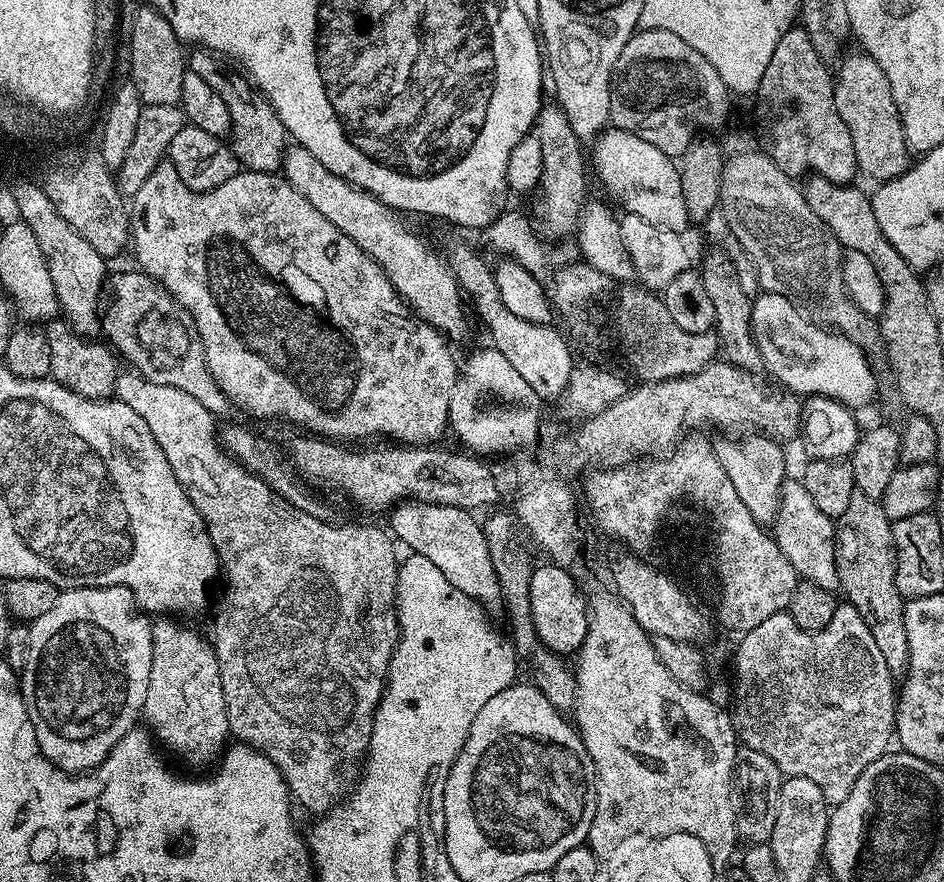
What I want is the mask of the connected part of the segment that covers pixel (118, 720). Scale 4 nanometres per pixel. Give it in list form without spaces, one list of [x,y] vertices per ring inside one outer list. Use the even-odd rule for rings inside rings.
[[[126,587],[102,588],[72,588],[61,591],[60,596],[42,614],[42,618],[31,621],[28,632],[28,657],[24,660],[24,672],[19,673],[20,693],[26,702],[26,710],[30,722],[34,726],[34,734],[38,738],[40,753],[49,760],[55,768],[73,774],[83,774],[98,767],[114,750],[114,746],[141,719],[146,698],[146,686],[150,682],[150,650],[152,649],[152,626],[149,617],[138,607],[130,589]]]

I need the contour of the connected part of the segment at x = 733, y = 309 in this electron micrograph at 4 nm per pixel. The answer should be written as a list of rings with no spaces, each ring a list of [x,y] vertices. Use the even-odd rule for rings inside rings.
[[[712,252],[705,258],[704,265],[699,265],[698,271],[706,286],[706,294],[714,306],[715,333],[718,335],[719,343],[724,348],[728,347],[728,363],[753,374],[759,373],[764,368],[764,359],[756,345],[756,337],[752,335],[752,300],[747,290],[740,285],[735,262],[720,252]]]

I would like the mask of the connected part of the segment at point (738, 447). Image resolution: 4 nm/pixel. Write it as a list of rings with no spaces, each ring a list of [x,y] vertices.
[[[748,434],[745,440],[736,438],[720,438],[714,447],[718,462],[722,462],[722,470],[734,482],[734,490],[738,490],[738,498],[746,505],[746,510],[754,514],[754,518],[762,526],[772,526],[776,522],[776,511],[780,505],[780,488],[786,479],[784,473],[784,452],[777,441],[763,434]]]

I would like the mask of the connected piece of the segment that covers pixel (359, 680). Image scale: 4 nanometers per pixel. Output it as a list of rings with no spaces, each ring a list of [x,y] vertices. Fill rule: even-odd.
[[[135,370],[121,371],[117,378],[115,399],[121,400],[126,406],[130,406],[130,410],[134,410],[134,414],[138,414],[138,418],[142,418],[142,422],[146,422],[146,426],[150,426],[150,434],[154,434],[154,438],[162,450],[166,454],[166,458],[170,462],[170,466],[174,470],[174,474],[178,478],[178,482],[187,491],[188,497],[192,499],[192,505],[200,512],[200,517],[204,520],[204,523],[208,529],[208,537],[212,539],[212,545],[216,547],[217,553],[223,554],[222,556],[222,572],[223,575],[228,575],[228,585],[224,588],[224,593],[220,596],[220,605],[216,608],[216,617],[212,620],[212,637],[210,637],[210,643],[213,650],[216,652],[218,658],[218,670],[220,671],[220,677],[222,678],[222,694],[226,694],[226,714],[228,715],[228,731],[233,737],[241,744],[247,744],[248,747],[253,748],[254,751],[262,753],[266,758],[270,758],[270,762],[274,762],[274,766],[278,766],[278,770],[284,775],[284,781],[288,784],[288,790],[291,799],[295,801],[297,805],[301,804],[308,812],[316,812],[315,814],[323,814],[328,811],[337,803],[336,795],[340,792],[340,768],[339,764],[347,758],[351,752],[363,753],[368,746],[368,738],[372,733],[372,715],[376,713],[376,708],[380,704],[380,698],[384,695],[384,686],[388,678],[388,661],[392,659],[392,650],[396,646],[396,638],[398,635],[398,625],[396,617],[392,611],[394,608],[394,597],[396,594],[396,573],[398,571],[398,556],[396,560],[396,552],[392,549],[394,540],[387,531],[384,532],[380,528],[371,528],[368,524],[336,524],[337,522],[329,522],[326,520],[319,520],[314,518],[310,514],[306,514],[302,510],[298,510],[294,505],[288,504],[283,498],[276,493],[262,477],[257,476],[255,472],[249,472],[239,460],[228,455],[224,451],[219,439],[218,439],[218,424],[217,417],[212,415],[210,410],[206,410],[206,406],[202,406],[202,402],[197,402],[191,394],[186,394],[186,390],[178,390],[174,386],[169,384],[155,384],[150,382],[146,377],[141,376],[139,372]],[[360,608],[364,608],[364,632],[368,635],[368,644],[352,644],[356,640],[356,619],[360,616]]]

